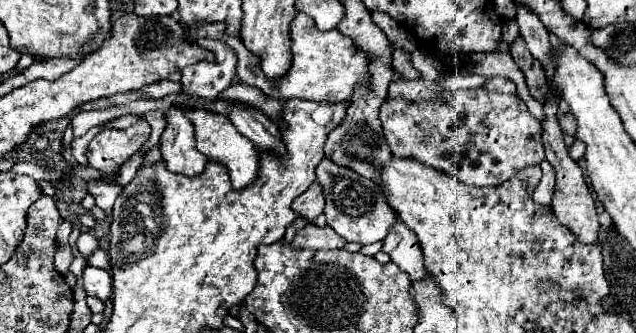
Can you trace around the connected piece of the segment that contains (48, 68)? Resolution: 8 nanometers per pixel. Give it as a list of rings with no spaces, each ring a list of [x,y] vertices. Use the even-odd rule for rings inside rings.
[[[50,58],[48,62],[32,64],[26,72],[18,74],[18,80],[26,80],[26,82],[36,80],[36,78],[56,80],[58,76],[70,72],[70,70],[72,70],[76,64],[80,64],[80,62],[82,62],[82,58],[80,58],[80,60],[74,60],[74,58]],[[34,72],[36,72],[36,76],[30,76],[30,74],[34,74]]]

